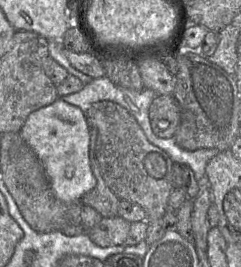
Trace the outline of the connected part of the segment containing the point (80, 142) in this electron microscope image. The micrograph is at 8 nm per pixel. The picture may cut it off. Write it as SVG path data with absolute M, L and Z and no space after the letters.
M58 98L54 103L32 112L19 134L41 161L57 199L81 202L82 197L96 186L89 160L89 128L81 109Z

